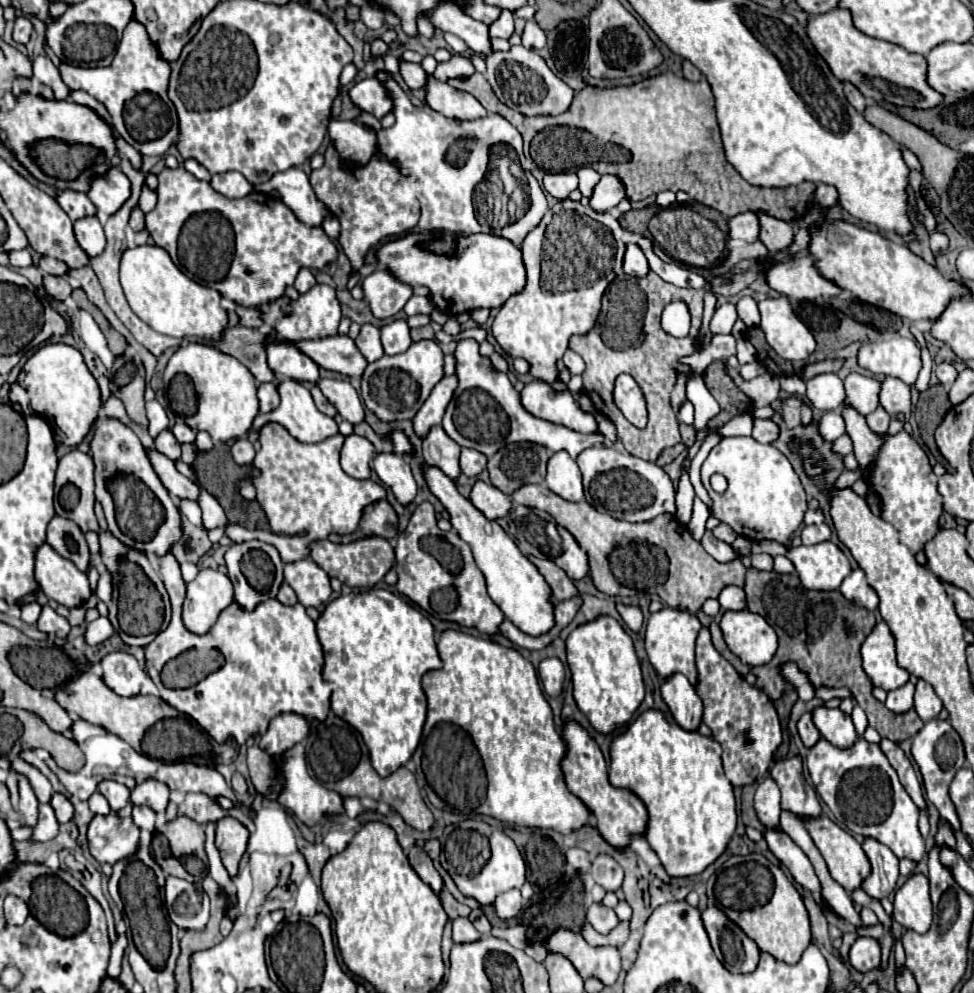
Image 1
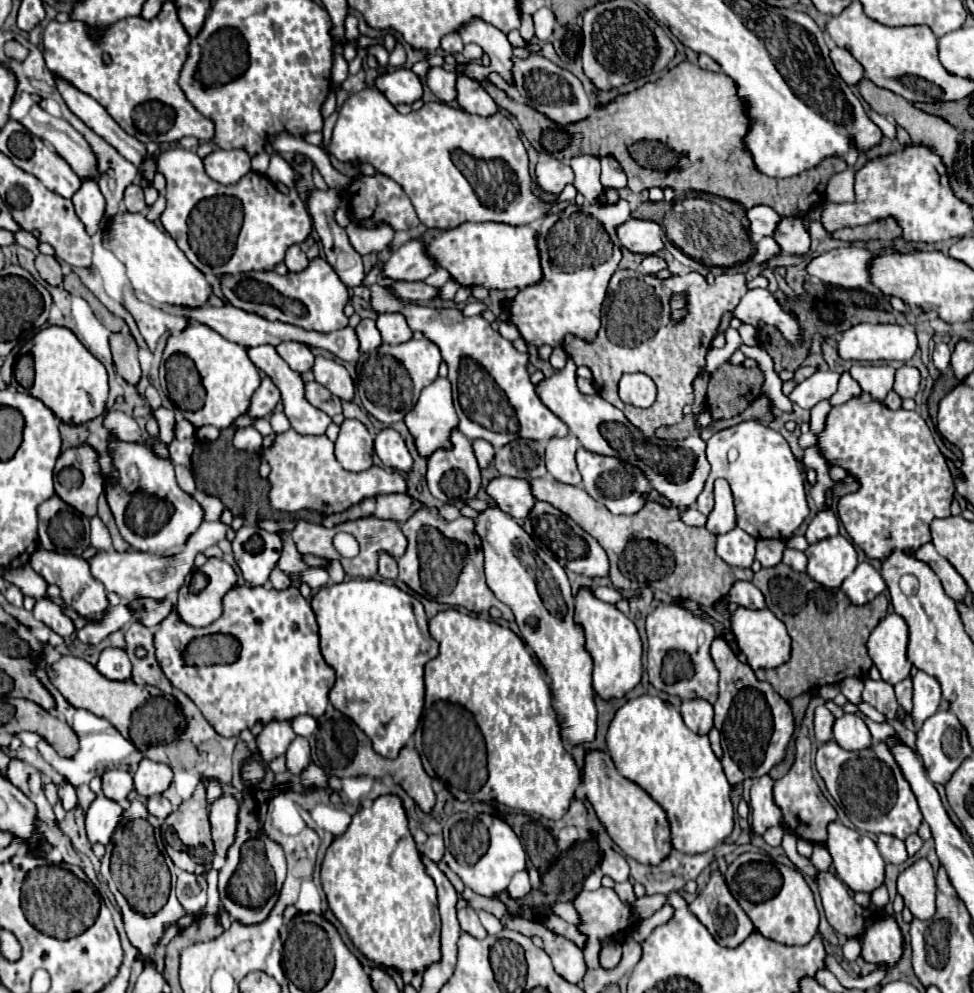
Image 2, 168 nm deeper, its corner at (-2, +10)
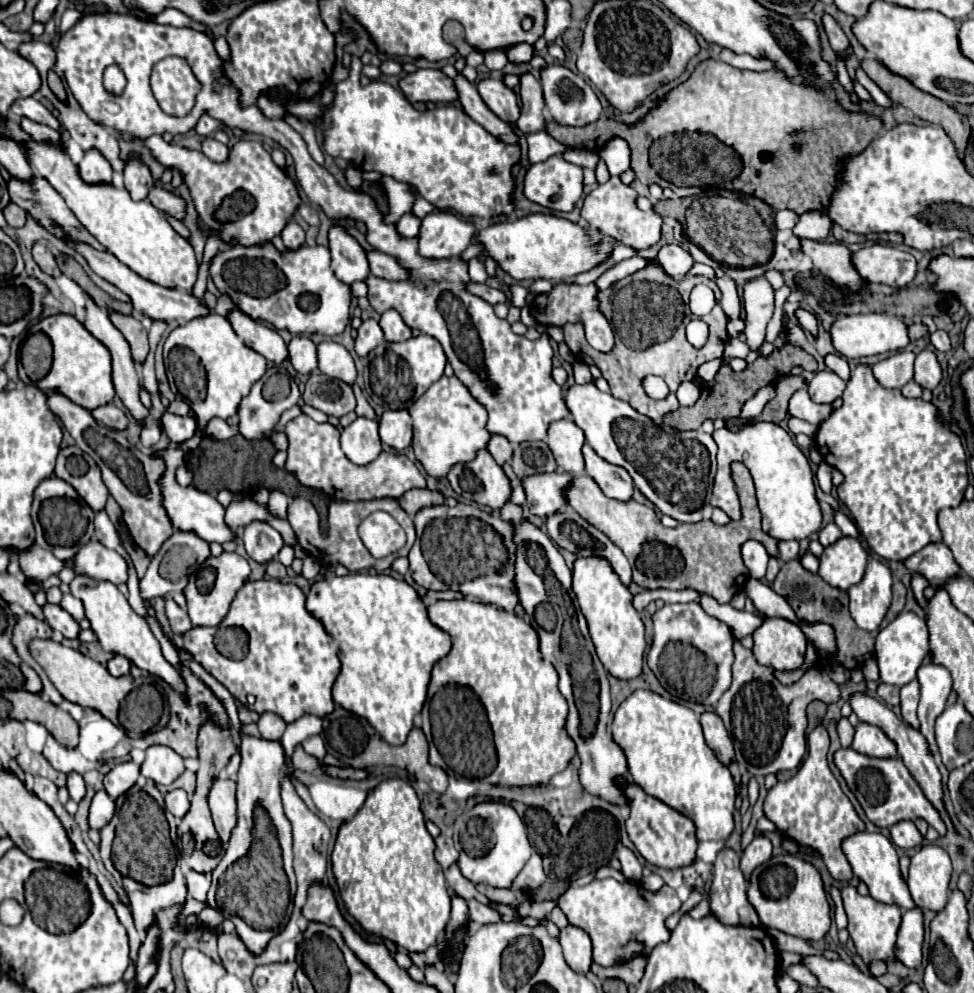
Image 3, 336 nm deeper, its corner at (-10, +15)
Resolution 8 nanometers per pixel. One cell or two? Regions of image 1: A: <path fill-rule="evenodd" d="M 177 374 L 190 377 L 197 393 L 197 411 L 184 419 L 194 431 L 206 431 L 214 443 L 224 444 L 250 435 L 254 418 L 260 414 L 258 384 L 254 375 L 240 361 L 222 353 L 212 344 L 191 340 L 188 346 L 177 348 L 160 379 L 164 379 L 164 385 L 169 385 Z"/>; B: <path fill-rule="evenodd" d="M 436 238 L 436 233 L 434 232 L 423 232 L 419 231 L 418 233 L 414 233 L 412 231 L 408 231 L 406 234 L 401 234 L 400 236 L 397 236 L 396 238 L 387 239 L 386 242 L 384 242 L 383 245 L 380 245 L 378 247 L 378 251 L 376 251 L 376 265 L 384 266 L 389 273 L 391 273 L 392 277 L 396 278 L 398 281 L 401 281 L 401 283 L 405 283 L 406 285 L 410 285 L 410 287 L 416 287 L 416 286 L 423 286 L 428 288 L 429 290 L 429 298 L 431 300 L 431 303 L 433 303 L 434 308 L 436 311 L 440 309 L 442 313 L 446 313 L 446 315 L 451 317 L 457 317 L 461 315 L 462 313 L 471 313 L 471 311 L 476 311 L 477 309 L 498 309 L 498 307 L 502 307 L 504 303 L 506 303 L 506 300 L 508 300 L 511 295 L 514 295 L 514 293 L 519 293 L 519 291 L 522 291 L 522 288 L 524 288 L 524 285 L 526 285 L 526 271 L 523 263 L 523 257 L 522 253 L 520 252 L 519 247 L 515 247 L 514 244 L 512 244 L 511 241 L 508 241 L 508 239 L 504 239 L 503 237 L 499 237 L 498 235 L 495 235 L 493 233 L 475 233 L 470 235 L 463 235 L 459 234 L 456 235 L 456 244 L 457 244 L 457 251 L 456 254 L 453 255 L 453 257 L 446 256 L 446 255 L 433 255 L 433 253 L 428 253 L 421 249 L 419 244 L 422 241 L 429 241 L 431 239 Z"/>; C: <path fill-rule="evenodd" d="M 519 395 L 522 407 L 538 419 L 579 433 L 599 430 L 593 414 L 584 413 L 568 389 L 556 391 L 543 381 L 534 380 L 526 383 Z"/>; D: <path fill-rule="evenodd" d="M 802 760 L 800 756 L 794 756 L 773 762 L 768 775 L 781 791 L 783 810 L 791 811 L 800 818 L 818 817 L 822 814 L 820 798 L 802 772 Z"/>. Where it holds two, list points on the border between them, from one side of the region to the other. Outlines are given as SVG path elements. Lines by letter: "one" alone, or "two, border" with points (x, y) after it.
A: one
B: one
C: one
D: one

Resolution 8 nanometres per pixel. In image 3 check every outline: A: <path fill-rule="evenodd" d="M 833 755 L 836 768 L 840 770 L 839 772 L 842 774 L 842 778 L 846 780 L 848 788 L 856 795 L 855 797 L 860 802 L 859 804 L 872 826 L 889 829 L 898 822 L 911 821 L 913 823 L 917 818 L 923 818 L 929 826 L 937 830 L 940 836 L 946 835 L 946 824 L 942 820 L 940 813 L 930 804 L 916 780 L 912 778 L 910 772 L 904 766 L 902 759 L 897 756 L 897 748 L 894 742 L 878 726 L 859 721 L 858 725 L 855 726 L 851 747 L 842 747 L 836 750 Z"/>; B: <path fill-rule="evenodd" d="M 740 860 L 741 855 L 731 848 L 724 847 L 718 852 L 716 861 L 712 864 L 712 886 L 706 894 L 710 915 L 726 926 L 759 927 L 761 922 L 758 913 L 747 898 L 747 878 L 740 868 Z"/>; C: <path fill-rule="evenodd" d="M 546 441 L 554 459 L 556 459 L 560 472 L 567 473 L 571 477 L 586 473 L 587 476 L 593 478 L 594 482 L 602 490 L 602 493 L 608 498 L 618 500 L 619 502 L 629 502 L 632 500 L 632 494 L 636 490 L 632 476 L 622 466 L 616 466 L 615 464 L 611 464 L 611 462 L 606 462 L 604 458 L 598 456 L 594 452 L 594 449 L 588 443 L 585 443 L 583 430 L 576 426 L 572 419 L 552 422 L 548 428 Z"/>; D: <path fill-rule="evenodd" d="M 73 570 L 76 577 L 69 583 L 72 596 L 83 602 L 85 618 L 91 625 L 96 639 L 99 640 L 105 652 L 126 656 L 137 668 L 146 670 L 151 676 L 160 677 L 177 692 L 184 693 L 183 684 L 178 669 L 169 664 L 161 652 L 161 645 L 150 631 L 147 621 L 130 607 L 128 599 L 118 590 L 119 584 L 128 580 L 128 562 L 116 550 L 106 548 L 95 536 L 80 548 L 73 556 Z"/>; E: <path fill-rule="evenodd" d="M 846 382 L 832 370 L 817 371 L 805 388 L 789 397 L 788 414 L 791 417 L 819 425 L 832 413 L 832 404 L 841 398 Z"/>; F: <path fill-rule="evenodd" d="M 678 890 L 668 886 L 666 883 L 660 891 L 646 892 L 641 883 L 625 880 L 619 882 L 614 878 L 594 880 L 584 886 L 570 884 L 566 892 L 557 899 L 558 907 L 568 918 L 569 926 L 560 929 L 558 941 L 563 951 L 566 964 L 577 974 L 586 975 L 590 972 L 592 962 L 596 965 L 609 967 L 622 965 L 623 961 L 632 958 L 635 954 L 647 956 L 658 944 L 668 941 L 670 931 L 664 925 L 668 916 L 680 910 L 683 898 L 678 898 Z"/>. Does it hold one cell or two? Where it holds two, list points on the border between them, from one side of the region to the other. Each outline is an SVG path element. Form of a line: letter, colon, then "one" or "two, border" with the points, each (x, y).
A: two, border (850, 747), (875, 757), (896, 755)
B: one
C: two, border (585, 443), (581, 448), (585, 472)
D: two, border (76, 575), (85, 574), (93, 579), (111, 581), (117, 587)
E: two, border (807, 387), (807, 394), (814, 401), (830, 405)
F: two, border (569, 925), (579, 927), (589, 937), (593, 961)

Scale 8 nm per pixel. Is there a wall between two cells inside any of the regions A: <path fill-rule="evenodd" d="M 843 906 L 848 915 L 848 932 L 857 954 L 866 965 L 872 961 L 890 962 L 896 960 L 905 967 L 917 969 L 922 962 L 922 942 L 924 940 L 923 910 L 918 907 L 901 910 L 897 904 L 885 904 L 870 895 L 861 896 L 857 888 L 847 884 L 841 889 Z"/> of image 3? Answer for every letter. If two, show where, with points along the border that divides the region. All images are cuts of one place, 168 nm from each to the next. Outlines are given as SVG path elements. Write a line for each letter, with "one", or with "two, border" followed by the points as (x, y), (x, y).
A: two, border (902, 910), (893, 948), (895, 959)

